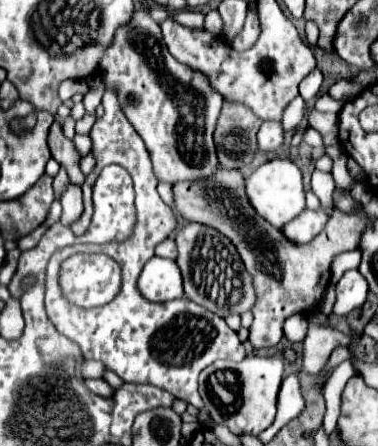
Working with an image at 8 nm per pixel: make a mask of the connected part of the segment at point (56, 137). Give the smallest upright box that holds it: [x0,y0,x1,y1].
[48,123,86,187]

